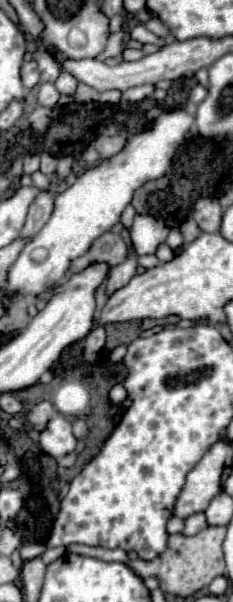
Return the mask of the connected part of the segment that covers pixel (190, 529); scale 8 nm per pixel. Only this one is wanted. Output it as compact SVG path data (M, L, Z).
M203 512L193 514L191 518L187 518L187 520L185 520L185 530L183 530L183 534L185 534L185 536L197 534L203 526L207 526L207 522L205 522L205 514L203 514Z

